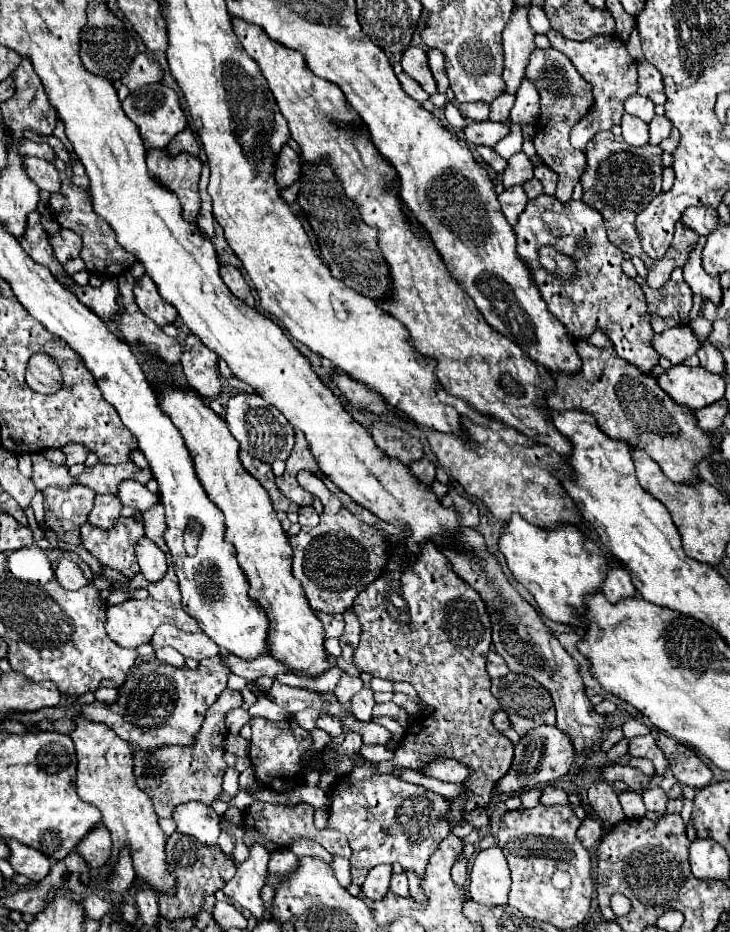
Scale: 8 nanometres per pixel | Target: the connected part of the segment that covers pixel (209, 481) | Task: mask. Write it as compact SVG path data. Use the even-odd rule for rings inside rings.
M160 382L158 404L160 410L180 430L186 448L194 460L196 476L202 482L208 498L226 516L226 540L234 544L238 552L238 564L250 582L250 598L266 610L270 620L268 644L270 656L288 662L298 676L316 676L328 668L324 652L324 630L314 610L308 606L300 582L292 578L292 548L286 532L276 518L276 510L270 504L268 492L256 478L252 478L238 462L238 442L230 434L228 424L192 390L174 382Z

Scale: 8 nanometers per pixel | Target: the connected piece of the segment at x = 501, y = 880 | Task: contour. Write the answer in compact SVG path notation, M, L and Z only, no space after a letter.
M498 846L476 854L470 870L468 896L482 906L508 904L510 870L508 862Z

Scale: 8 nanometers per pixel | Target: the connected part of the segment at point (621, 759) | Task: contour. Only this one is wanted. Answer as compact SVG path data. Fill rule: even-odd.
M620 740L620 742L608 752L608 758L610 758L614 764L628 764L628 762L630 762L628 742L626 742L626 740Z

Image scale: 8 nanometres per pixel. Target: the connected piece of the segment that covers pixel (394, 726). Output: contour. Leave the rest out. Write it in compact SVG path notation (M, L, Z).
M382 716L382 718L372 718L376 724L380 724L380 726L384 726L394 738L396 738L396 742L400 742L402 740L402 736L404 736L404 730L402 730L402 726L396 722L396 720L392 720L392 718L386 718L386 716Z

